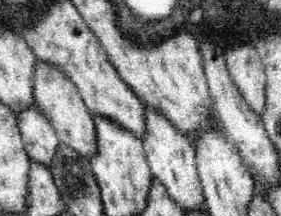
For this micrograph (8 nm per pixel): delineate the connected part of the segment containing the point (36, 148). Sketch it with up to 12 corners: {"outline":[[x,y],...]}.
{"outline":[[37,107],[17,114],[29,158],[48,167],[61,141]]}

